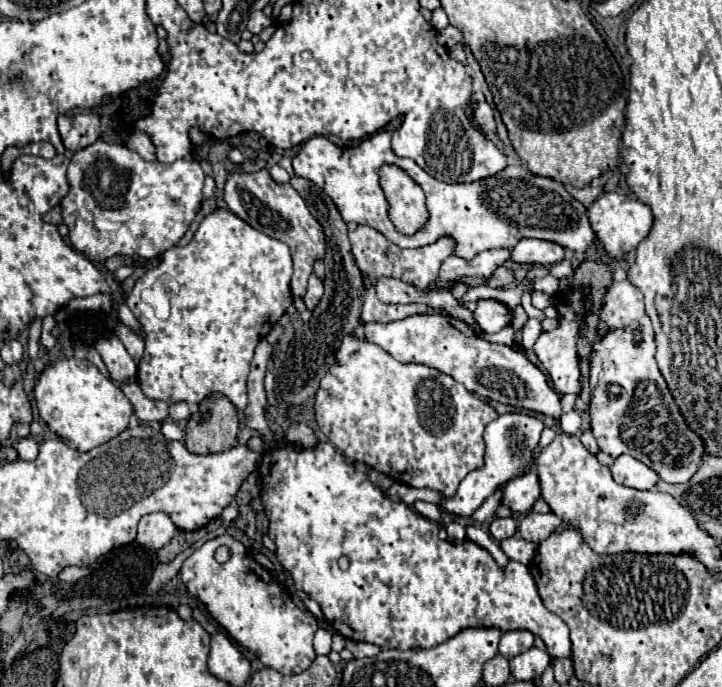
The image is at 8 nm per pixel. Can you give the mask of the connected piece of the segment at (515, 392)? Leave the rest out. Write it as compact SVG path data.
M411 315L391 323L365 323L365 337L401 363L423 363L451 375L475 395L543 413L553 419L561 417L559 395L549 385L543 371L539 371L521 351L485 341L461 319L451 315Z

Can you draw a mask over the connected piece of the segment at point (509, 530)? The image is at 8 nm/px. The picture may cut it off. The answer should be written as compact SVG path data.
M495 517L493 521L491 521L491 537L493 539L497 539L497 541L503 541L503 539L507 539L507 537L513 537L515 535L515 529L517 529L517 523L515 523L515 519L499 519L499 517Z

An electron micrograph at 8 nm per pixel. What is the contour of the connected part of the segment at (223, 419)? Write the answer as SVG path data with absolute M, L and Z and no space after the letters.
M209 397L199 405L199 413L205 415L209 411L209 419L195 417L187 421L185 427L185 447L191 453L217 453L231 449L239 431L239 417L235 405L223 397Z

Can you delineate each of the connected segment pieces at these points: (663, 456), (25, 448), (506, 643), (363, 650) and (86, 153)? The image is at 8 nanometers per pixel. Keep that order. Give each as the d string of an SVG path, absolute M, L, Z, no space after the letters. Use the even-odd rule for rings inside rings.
M613 281L611 289L607 291L607 297L603 299L601 317L609 325L609 335L593 345L591 403L589 403L591 431L597 439L599 449L609 453L611 457L619 457L621 453L627 453L637 461L645 463L647 467L651 467L667 483L687 483L691 475L695 475L695 471L701 467L701 461L705 457L705 447L703 447L703 439L699 439L699 435L695 435L695 431L687 427L687 421L683 419L683 415L679 415L679 407L675 407L675 399L655 363L657 343L655 343L651 319L643 309L641 291L629 281ZM635 325L641 325L643 329L643 343L639 347L633 345L633 335L631 335L631 329Z
M25 437L25 439L21 439L21 441L17 443L15 451L17 451L17 455L19 455L19 457L17 457L19 461L31 463L31 461L37 459L37 441L35 441L33 437Z
M515 629L515 631L503 633L501 643L499 643L499 653L503 657L511 659L511 657L515 657L531 647L533 647L533 633L525 631L525 629Z
M347 641L347 645L345 645L355 657L375 657L381 649L379 647L375 647L375 645L371 645L371 643L361 643L361 641Z
M97 139L91 147L85 147L83 151L77 151L69 163L69 169L67 169L67 179L69 179L69 193L65 195L65 199L61 201L61 207L63 207L63 221L65 225L69 227L69 241L71 245L83 253L85 257L89 257L91 261L107 261L115 255L127 255L127 257L133 257L135 253L143 259L155 259L159 255L163 255L163 251L175 247L179 243L179 239L185 235L185 231L189 229L189 225L193 223L195 215L201 211L201 205L203 205L203 183L205 183L205 173L201 169L201 165L193 159L177 159L175 163L159 163L157 159L155 161L145 161L137 151L131 151L127 145L111 145L111 143L105 143L103 139Z

